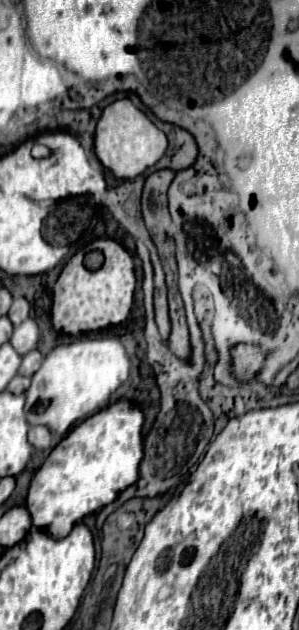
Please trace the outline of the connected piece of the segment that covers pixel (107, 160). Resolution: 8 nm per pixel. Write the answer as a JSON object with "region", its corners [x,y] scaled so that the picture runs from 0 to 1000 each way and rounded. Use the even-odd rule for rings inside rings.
{"region":[[[428,156],[388,159],[368,168],[348,171],[321,213],[314,213],[314,241],[328,254],[388,279],[408,286],[455,283],[488,267],[515,263],[555,241],[555,213],[522,203],[502,187],[462,175]]]}

